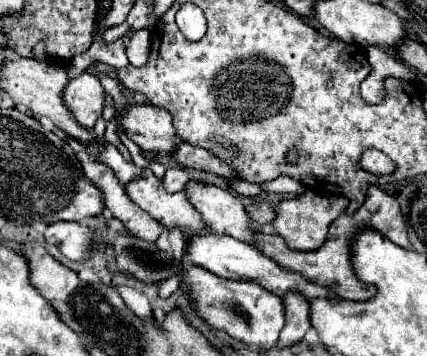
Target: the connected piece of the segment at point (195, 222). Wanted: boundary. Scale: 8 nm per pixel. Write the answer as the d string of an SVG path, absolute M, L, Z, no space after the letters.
M145 173L145 177L139 177L139 179L135 179L135 181L131 181L131 183L127 183L127 195L143 209L143 211L147 211L155 221L159 221L161 225L165 225L165 227L177 227L177 229L181 229L183 231L183 235L185 235L185 243L189 243L193 237L197 237L197 235L207 235L207 233L211 233L211 229L205 225L205 221L203 221L203 217L201 217L201 213L199 211L195 211L195 207L193 207L193 203L189 201L189 195L187 195L187 191L183 189L183 191L177 191L177 193L169 193L165 187L163 187L163 181L161 179L157 179L153 173Z

